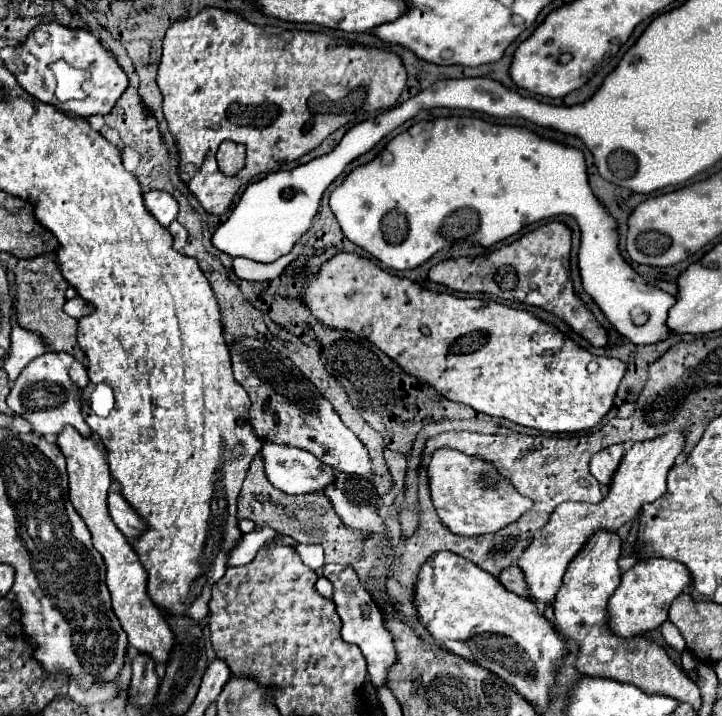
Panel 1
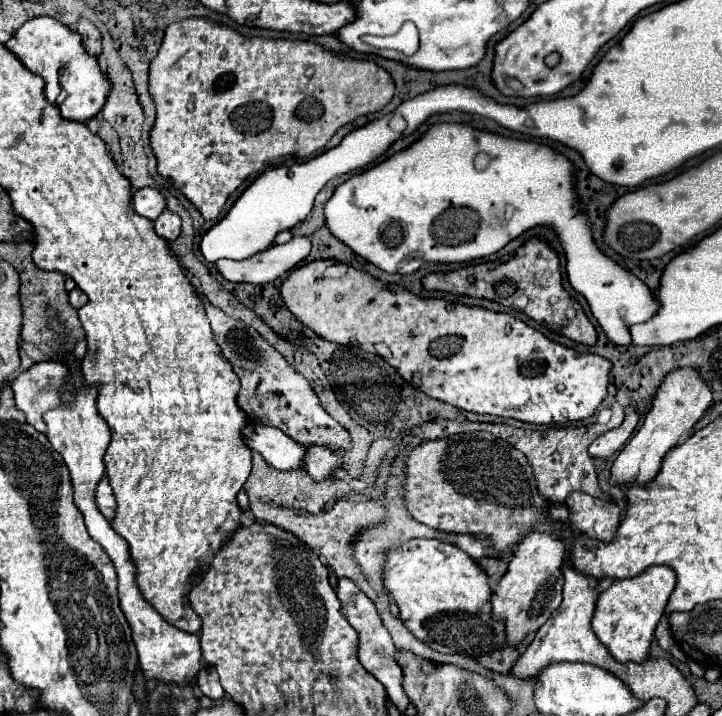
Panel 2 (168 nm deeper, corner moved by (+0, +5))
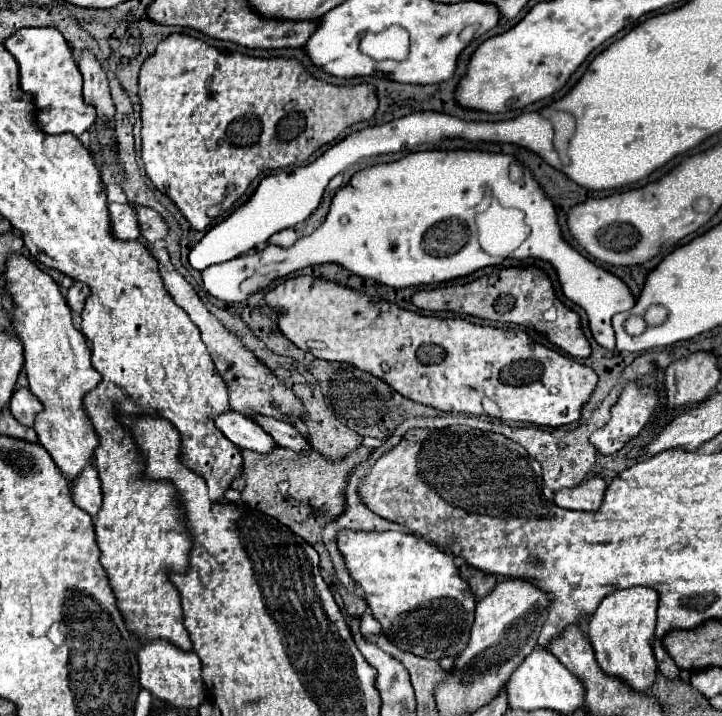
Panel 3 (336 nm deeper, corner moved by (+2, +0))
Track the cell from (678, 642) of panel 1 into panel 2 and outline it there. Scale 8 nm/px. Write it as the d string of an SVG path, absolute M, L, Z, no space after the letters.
M662 617L660 623L658 623L658 627L656 627L656 641L658 641L658 645L660 645L664 651L668 651L672 657L676 657L678 661L686 661L684 651L678 649L676 641L674 641L672 635L670 635L670 625L668 625L668 619L666 619L666 617Z

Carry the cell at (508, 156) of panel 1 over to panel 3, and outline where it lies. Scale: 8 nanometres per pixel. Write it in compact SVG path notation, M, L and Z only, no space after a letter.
M422 150L412 152L396 162L390 164L378 164L372 168L364 168L352 176L352 180L340 188L330 204L330 212L320 228L316 228L310 236L300 238L290 248L280 246L266 246L262 252L246 254L242 258L236 258L234 262L222 262L222 266L210 266L202 272L202 282L206 292L210 292L214 298L224 302L242 302L248 296L248 290L244 290L244 282L250 278L258 278L256 292L264 290L268 284L272 284L276 278L284 278L296 270L302 270L306 266L334 262L356 276L376 280L380 284L392 286L392 288L406 288L406 286L418 286L418 284L432 284L432 282L446 282L454 280L458 276L466 276L474 270L480 270L484 266L492 266L492 256L486 254L478 242L478 228L476 228L476 214L484 212L492 198L498 198L498 202L504 208L518 208L526 214L526 224L532 228L530 236L520 244L520 258L542 258L548 260L560 278L562 292L568 300L576 302L584 308L588 314L590 330L594 340L608 348L616 348L616 334L612 330L612 316L618 312L628 312L636 298L632 296L626 282L612 272L596 266L586 256L582 256L574 246L570 246L560 230L558 214L554 208L554 202L544 194L542 186L534 180L534 176L524 174L520 180L510 180L508 168L516 162L510 154L496 154L496 152L484 152L484 150Z

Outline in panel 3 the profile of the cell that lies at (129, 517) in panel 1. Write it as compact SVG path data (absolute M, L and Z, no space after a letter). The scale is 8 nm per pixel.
M88 466L80 478L70 486L76 506L80 506L84 512L88 512L92 518L96 518L100 506L102 506L102 488L98 482L98 470L96 466Z

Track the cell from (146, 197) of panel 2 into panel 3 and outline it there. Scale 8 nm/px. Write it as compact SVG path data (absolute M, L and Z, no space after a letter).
M126 202L126 204L110 204L110 222L112 222L112 232L120 240L134 240L140 236L140 226L138 226L138 212L136 206Z

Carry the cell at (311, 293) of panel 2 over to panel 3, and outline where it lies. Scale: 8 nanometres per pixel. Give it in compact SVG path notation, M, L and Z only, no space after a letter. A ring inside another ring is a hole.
M294 276L278 284L264 296L266 304L278 308L282 318L278 322L282 334L292 340L298 348L312 352L316 358L330 362L348 362L360 370L372 372L374 376L386 380L396 392L404 398L410 398L418 404L432 406L442 412L460 414L468 412L482 416L482 400L490 398L498 404L502 420L510 422L530 422L536 426L564 426L576 422L582 414L584 404L592 398L592 392L598 384L598 376L590 366L578 364L576 360L562 356L556 350L550 350L534 342L524 330L518 328L494 328L472 324L464 318L436 318L422 316L418 312L404 310L396 304L390 310L382 312L376 302L350 304L352 290L342 284L328 282L322 292L320 276ZM310 342L324 342L324 348L310 348Z

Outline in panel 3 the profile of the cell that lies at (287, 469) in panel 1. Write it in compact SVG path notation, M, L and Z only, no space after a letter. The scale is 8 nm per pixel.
M230 410L228 414L222 414L216 418L216 426L222 430L222 434L236 444L242 450L252 450L262 456L268 456L276 450L274 438L270 438L268 432L262 430L254 420Z

